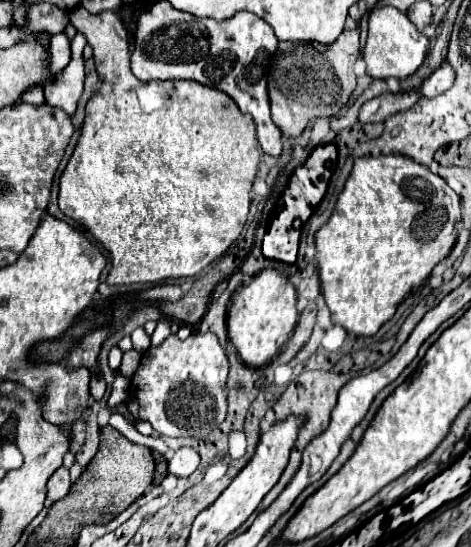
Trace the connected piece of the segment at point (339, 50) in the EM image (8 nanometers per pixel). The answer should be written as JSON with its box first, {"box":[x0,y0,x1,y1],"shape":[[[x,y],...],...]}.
{"box":[268,28,360,138],"shape":[[[360,28],[344,30],[338,36],[338,40],[328,46],[318,44],[318,42],[278,42],[278,48],[274,52],[272,70],[268,74],[268,96],[270,96],[272,120],[286,138],[300,136],[310,120],[332,118],[348,104],[348,100],[356,88],[354,62],[356,62],[358,52],[360,52]]]}

